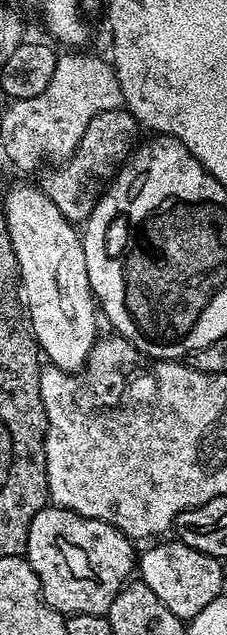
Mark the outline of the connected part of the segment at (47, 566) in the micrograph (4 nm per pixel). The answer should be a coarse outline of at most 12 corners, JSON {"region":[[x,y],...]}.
{"region":[[49,504],[28,563],[52,609],[107,615],[134,570],[117,526]]}

